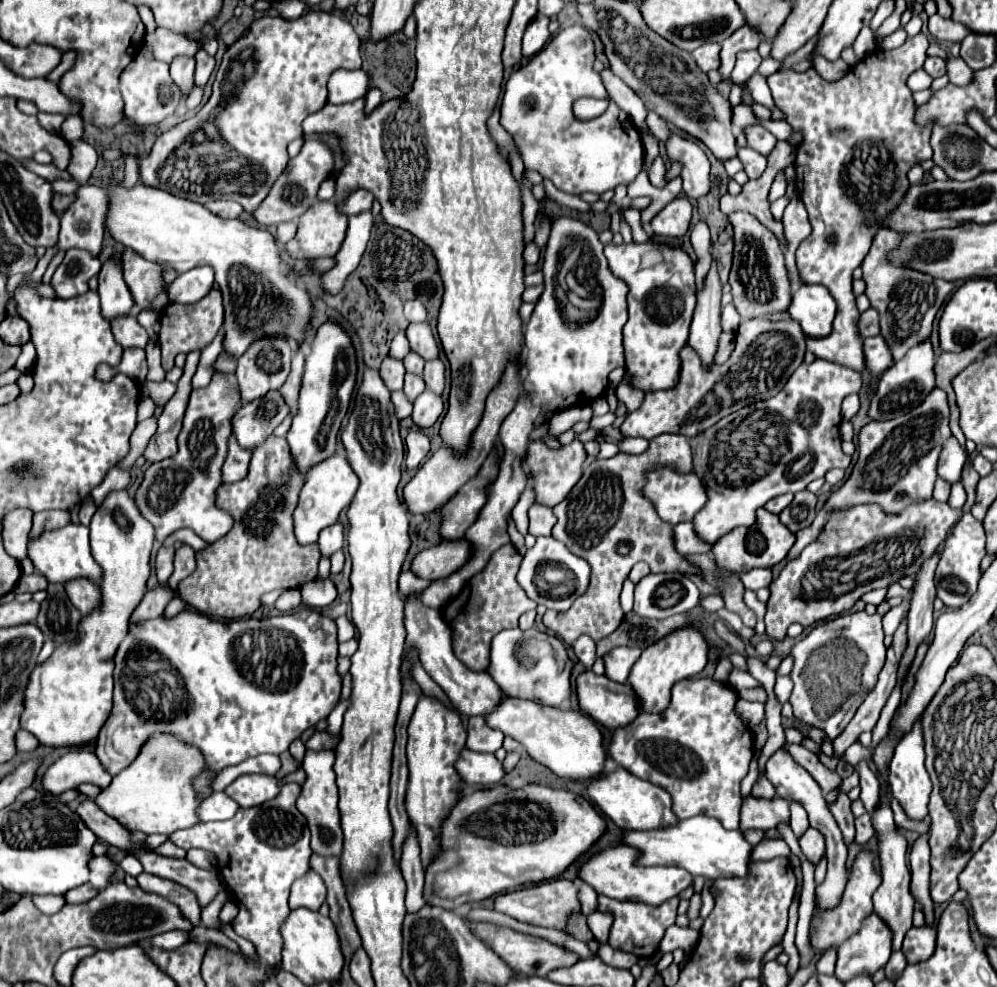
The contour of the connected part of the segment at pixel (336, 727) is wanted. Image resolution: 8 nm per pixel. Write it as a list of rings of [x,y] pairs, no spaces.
[[[345,702],[337,704],[337,710],[333,710],[327,718],[327,734],[331,736],[337,736],[341,732],[341,722],[343,722],[343,714],[345,714]]]

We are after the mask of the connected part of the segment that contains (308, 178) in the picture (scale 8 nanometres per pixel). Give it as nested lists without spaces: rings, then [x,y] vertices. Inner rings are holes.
[[[305,140],[301,152],[289,160],[285,174],[281,174],[281,178],[277,178],[277,182],[273,184],[273,190],[269,192],[265,202],[261,202],[261,206],[253,212],[253,218],[263,226],[297,220],[317,198],[319,184],[331,174],[331,168],[333,168],[333,156],[331,156],[329,148],[319,140]]]

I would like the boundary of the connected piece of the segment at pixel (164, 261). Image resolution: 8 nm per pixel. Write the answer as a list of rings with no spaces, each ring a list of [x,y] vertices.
[[[135,184],[131,190],[123,186],[109,188],[109,212],[105,218],[111,236],[121,242],[125,248],[133,248],[143,258],[161,264],[163,268],[177,270],[179,274],[191,270],[195,266],[211,266],[215,270],[215,282],[223,292],[223,306],[225,306],[225,320],[223,320],[223,350],[229,356],[239,358],[255,340],[261,338],[285,338],[287,342],[295,342],[297,346],[303,344],[307,336],[307,326],[313,318],[313,304],[311,296],[305,288],[297,286],[297,280],[291,278],[281,266],[283,258],[277,252],[275,238],[265,228],[249,226],[241,220],[225,220],[211,214],[205,206],[177,198],[165,190],[149,188],[143,184]]]

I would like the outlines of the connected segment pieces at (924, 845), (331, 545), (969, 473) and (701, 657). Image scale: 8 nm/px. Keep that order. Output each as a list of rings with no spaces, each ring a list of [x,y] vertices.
[[[929,832],[921,834],[909,850],[911,892],[923,904],[927,924],[933,922],[933,900],[929,898]]]
[[[339,520],[331,526],[327,526],[325,530],[321,530],[319,534],[319,548],[321,548],[321,554],[325,556],[331,556],[335,550],[343,548],[343,540],[345,540],[345,524]]]
[[[967,466],[967,468],[963,470],[963,476],[961,476],[961,482],[965,484],[965,490],[967,490],[967,494],[969,494],[967,504],[963,506],[965,512],[969,512],[973,500],[975,500],[975,484],[977,484],[977,480],[979,480],[979,474],[973,470],[973,466]]]
[[[683,626],[679,630],[673,630],[659,642],[645,648],[629,674],[629,684],[633,686],[635,694],[639,696],[641,710],[645,712],[665,710],[665,706],[669,706],[673,684],[677,680],[697,676],[705,668],[707,658],[709,658],[709,646],[701,630],[697,630],[695,626]]]

